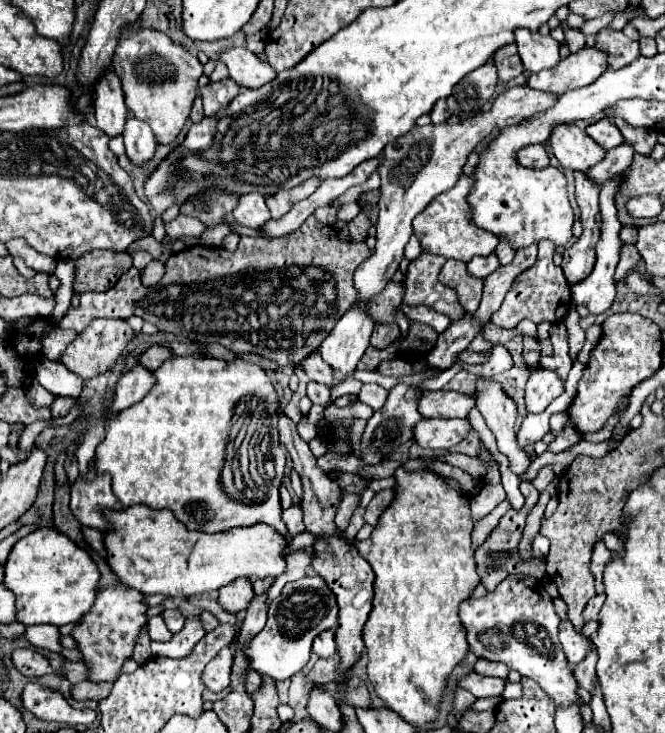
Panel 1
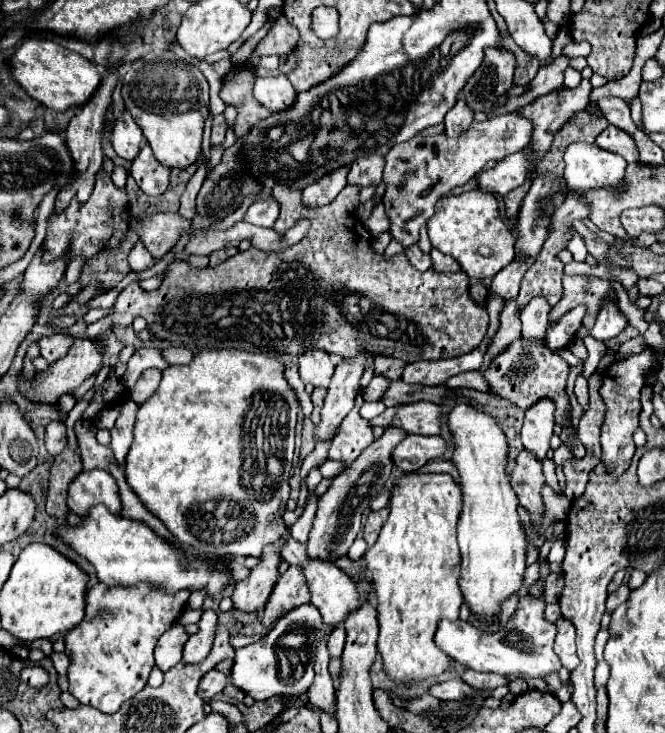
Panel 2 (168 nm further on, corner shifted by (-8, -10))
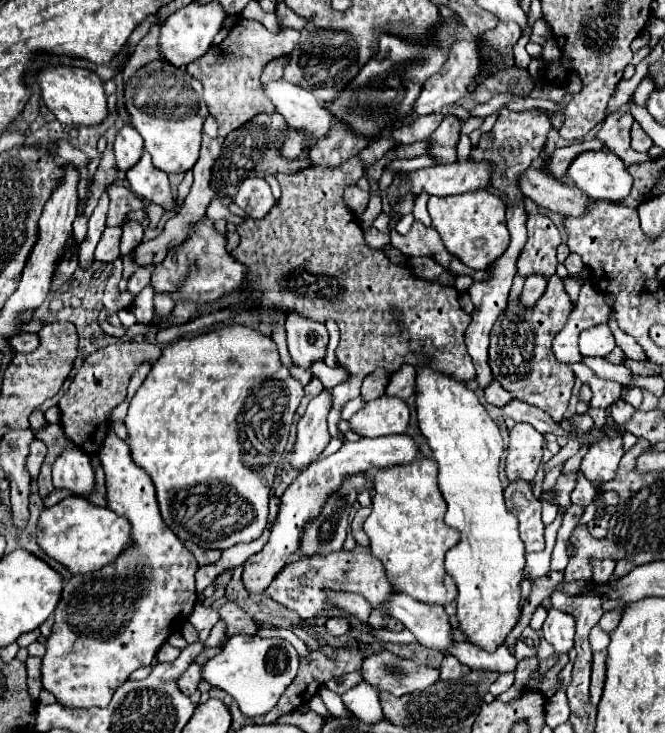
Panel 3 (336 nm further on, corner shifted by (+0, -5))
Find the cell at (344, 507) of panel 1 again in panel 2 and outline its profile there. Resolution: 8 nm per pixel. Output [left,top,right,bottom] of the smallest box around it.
[361,474,463,688]

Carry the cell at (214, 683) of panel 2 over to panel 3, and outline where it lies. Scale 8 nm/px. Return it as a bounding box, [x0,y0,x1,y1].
[177,663,201,695]

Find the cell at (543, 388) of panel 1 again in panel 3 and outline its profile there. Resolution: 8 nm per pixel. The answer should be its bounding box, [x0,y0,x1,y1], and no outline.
[505,423,543,483]

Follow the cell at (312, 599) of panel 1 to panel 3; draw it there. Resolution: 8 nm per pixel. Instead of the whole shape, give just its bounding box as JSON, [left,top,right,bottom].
[203,635,299,717]

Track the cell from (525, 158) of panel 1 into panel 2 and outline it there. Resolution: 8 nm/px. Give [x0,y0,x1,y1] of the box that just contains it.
[477,152,531,194]

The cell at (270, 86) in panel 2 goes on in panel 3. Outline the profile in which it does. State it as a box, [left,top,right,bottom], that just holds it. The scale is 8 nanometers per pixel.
[263,79,335,139]

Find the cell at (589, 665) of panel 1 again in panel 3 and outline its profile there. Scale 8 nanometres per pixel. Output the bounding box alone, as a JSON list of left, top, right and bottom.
[599,609,623,631]

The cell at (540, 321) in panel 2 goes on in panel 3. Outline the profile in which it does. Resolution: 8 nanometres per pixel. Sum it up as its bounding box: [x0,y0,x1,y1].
[521,275,547,305]

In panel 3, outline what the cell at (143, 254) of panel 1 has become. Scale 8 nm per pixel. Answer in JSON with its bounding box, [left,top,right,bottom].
[121,219,143,257]

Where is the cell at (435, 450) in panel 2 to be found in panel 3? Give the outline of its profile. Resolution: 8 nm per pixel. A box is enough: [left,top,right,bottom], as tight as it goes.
[243,435,417,595]

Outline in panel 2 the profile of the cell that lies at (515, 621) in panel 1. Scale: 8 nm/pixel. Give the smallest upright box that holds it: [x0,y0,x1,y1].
[435,594,563,678]

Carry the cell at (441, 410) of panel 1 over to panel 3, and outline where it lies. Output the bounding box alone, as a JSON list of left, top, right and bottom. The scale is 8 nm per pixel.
[349,399,409,437]

